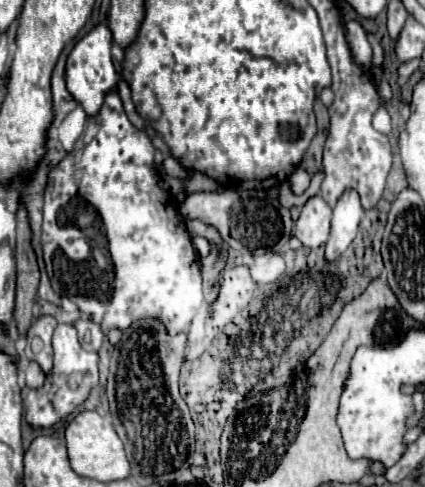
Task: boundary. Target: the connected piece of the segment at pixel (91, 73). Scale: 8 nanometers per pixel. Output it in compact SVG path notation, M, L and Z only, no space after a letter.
M98 25L74 45L66 61L66 87L70 95L76 99L76 103L82 105L88 117L94 117L100 113L106 93L118 85L118 73L112 65L110 47L112 47L110 29L106 25Z

